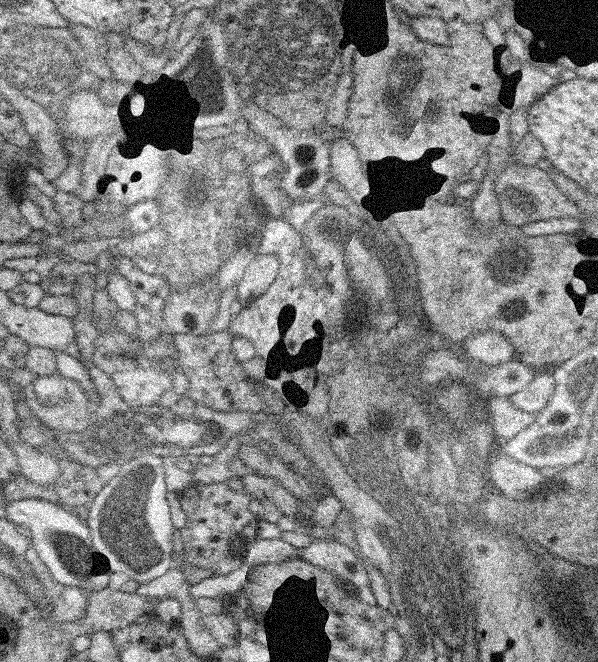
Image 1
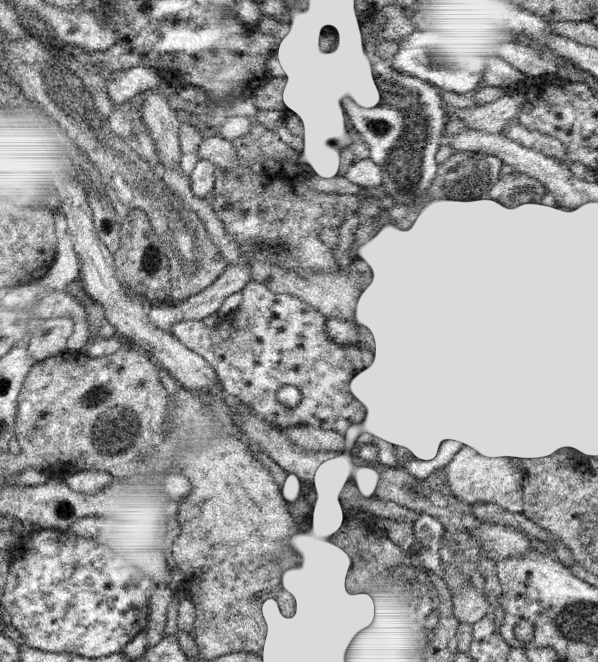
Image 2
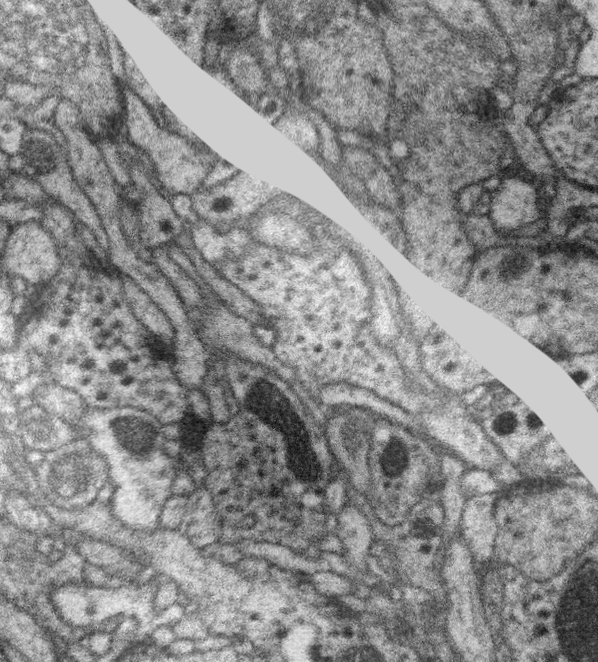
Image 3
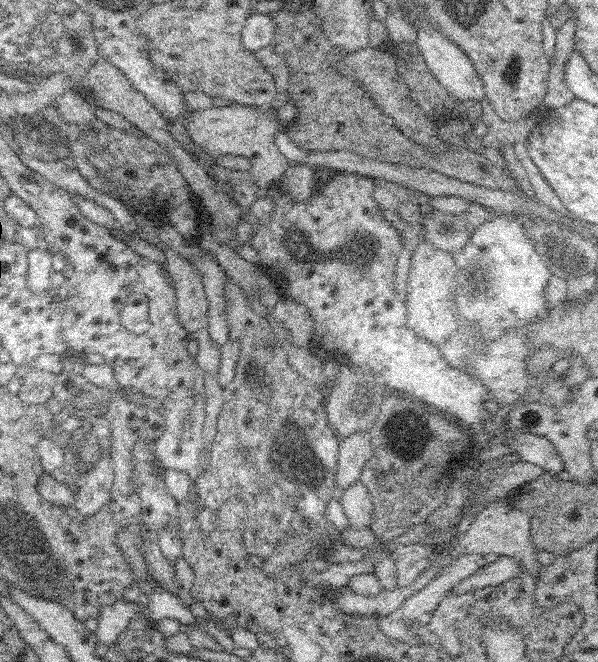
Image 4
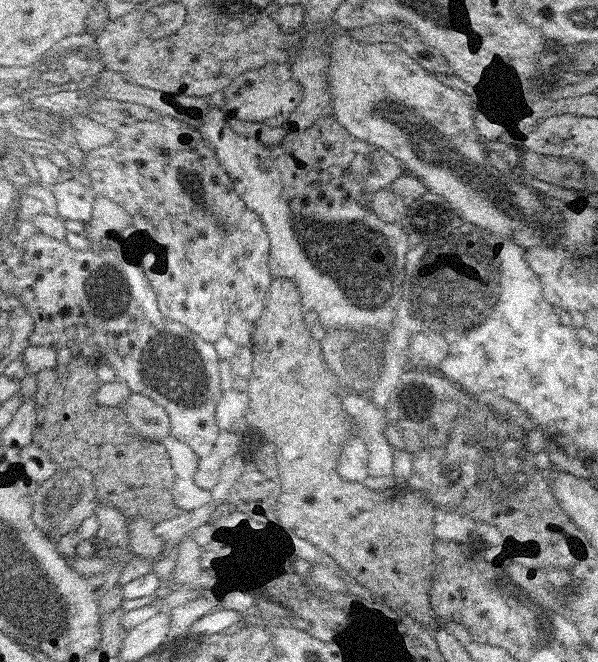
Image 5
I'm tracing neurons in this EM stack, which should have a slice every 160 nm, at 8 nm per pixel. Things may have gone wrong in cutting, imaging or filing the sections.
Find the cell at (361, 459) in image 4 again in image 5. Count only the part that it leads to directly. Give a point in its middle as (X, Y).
(475, 288)

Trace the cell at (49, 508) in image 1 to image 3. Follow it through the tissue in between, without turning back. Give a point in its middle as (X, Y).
(86, 607)

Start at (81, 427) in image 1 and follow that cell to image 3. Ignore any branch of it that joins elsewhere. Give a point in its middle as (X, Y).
(39, 432)

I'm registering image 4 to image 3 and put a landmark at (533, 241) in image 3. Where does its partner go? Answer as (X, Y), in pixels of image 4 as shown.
(539, 276)

